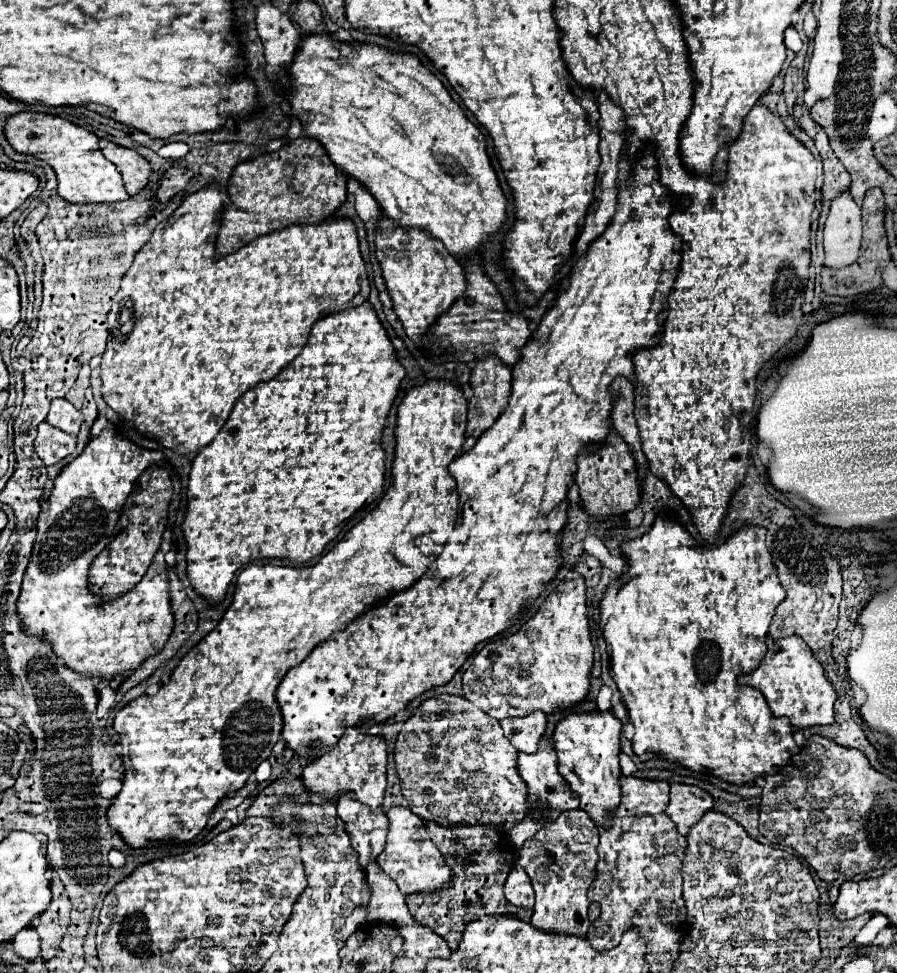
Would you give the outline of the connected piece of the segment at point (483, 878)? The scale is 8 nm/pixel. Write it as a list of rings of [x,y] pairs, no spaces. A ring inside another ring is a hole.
[[[427,822],[427,832],[439,852],[445,856],[449,868],[453,868],[453,886],[447,886],[435,894],[419,894],[407,896],[407,906],[411,916],[437,932],[441,938],[447,940],[449,948],[459,948],[459,940],[463,936],[463,928],[481,916],[517,916],[523,922],[531,922],[531,910],[517,908],[507,902],[503,896],[503,884],[507,874],[515,864],[515,846],[507,842],[503,834],[491,830],[489,826],[457,826],[455,830],[447,830],[435,822]]]

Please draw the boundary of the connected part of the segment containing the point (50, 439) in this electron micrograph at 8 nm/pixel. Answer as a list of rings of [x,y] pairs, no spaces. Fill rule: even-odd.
[[[41,422],[39,434],[35,438],[35,452],[45,462],[45,466],[51,466],[51,464],[61,462],[69,454],[73,454],[75,442],[77,442],[75,436],[71,436],[47,422]]]

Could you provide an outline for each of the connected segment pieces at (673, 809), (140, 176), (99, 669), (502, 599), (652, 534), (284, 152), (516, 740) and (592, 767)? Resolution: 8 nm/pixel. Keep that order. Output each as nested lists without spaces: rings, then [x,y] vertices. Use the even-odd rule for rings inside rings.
[[[671,784],[671,802],[667,814],[677,824],[677,832],[687,836],[691,826],[713,808],[713,798],[699,786]]]
[[[101,140],[99,142],[99,150],[103,152],[103,156],[109,162],[113,162],[117,166],[119,174],[123,176],[125,190],[131,196],[145,188],[145,184],[149,182],[149,176],[151,176],[151,166],[149,166],[149,162],[143,156],[139,156],[131,148],[113,144],[109,140]]]
[[[103,430],[101,436],[91,438],[85,450],[61,470],[61,474],[55,478],[55,486],[49,496],[49,508],[43,510],[37,518],[37,538],[21,584],[17,614],[27,634],[45,638],[51,644],[55,656],[59,656],[63,664],[67,664],[67,668],[89,678],[99,676],[111,680],[117,674],[125,674],[139,668],[149,656],[157,654],[165,646],[167,638],[173,632],[169,578],[163,564],[151,562],[143,580],[131,592],[115,600],[101,600],[99,596],[93,596],[87,584],[89,566],[95,556],[115,538],[119,514],[123,512],[129,494],[135,490],[139,476],[149,466],[159,462],[161,454],[163,453],[159,450],[141,448],[113,430]]]
[[[623,146],[621,158],[619,158],[619,212],[615,212],[615,220],[611,220],[611,224],[607,226],[607,232],[603,232],[603,236],[599,236],[599,240],[593,240],[591,248],[587,248],[587,252],[577,258],[577,262],[571,270],[571,276],[569,276],[569,286],[557,296],[553,308],[543,316],[535,336],[531,336],[531,340],[525,344],[521,358],[513,366],[511,396],[509,396],[509,404],[503,410],[503,414],[495,420],[495,424],[489,430],[485,430],[479,436],[477,444],[469,452],[455,458],[455,462],[449,466],[449,472],[457,482],[461,516],[459,516],[459,522],[457,522],[453,534],[449,536],[441,556],[435,560],[435,568],[429,568],[423,574],[423,578],[419,578],[409,590],[403,590],[403,592],[395,594],[393,598],[387,598],[383,604],[375,606],[373,610],[369,610],[363,616],[359,616],[357,620],[353,620],[353,624],[349,624],[343,632],[337,632],[335,638],[319,644],[307,656],[307,660],[303,660],[303,664],[291,668],[285,674],[285,678],[281,680],[281,684],[277,688],[277,696],[275,696],[277,704],[281,708],[281,714],[283,714],[281,740],[285,742],[287,748],[291,748],[295,752],[295,756],[299,756],[299,758],[323,756],[323,752],[327,752],[335,746],[335,742],[343,736],[343,730],[349,724],[363,724],[369,728],[373,724],[387,722],[391,716],[395,716],[399,710],[403,710],[409,702],[413,702],[423,692],[447,684],[455,676],[455,672],[463,666],[463,662],[473,654],[473,650],[479,642],[491,640],[493,636],[511,628],[513,620],[521,612],[521,608],[527,602],[535,600],[547,588],[547,584],[555,578],[555,574],[563,566],[559,544],[561,544],[561,532],[567,524],[567,510],[569,510],[567,492],[569,492],[569,486],[573,484],[573,476],[577,472],[575,460],[579,456],[579,450],[583,452],[591,444],[603,444],[605,442],[607,434],[611,432],[613,402],[619,398],[619,396],[609,392],[613,380],[617,376],[625,376],[627,380],[631,380],[635,384],[633,354],[637,350],[653,348],[661,340],[663,322],[667,320],[667,298],[669,298],[669,292],[673,288],[675,276],[679,274],[679,264],[681,264],[681,240],[679,240],[679,236],[675,236],[671,232],[667,218],[669,218],[673,208],[683,208],[683,206],[687,206],[687,200],[679,200],[679,204],[675,204],[675,200],[671,200],[671,194],[667,192],[667,188],[663,188],[663,184],[659,182],[659,164],[655,164],[655,148],[645,148],[645,152],[639,152],[639,156],[635,156],[635,164],[631,164],[627,160],[627,148]]]
[[[660,512],[655,519],[653,528],[645,536],[623,544],[623,552],[625,552],[629,568],[621,576],[621,580],[613,582],[607,588],[607,594],[605,594],[603,602],[601,602],[601,622],[599,622],[599,626],[603,630],[605,642],[611,648],[611,670],[613,670],[611,678],[613,678],[613,682],[617,684],[617,688],[621,692],[623,704],[625,704],[627,714],[629,714],[629,722],[635,726],[633,752],[637,756],[643,756],[643,754],[651,752],[651,754],[657,754],[657,756],[669,760],[669,762],[677,762],[683,768],[689,768],[689,770],[695,770],[695,772],[709,772],[709,774],[717,776],[723,782],[741,786],[741,784],[755,782],[761,776],[775,774],[779,768],[791,764],[791,758],[801,752],[801,746],[797,746],[795,740],[793,740],[791,724],[789,724],[789,736],[785,736],[785,732],[781,732],[775,718],[771,716],[763,694],[759,690],[755,690],[755,688],[743,688],[743,686],[737,684],[737,678],[741,674],[749,674],[761,664],[761,660],[763,660],[763,656],[767,652],[767,646],[765,646],[767,630],[769,630],[771,618],[775,616],[775,608],[785,600],[785,590],[779,584],[777,568],[775,568],[775,564],[771,560],[771,554],[769,554],[767,546],[765,546],[765,530],[763,528],[745,526],[739,532],[735,532],[733,536],[729,536],[729,540],[725,544],[721,544],[721,546],[701,548],[701,546],[695,546],[695,544],[697,542],[693,540],[693,536],[687,534],[687,530],[679,524],[679,521],[672,514]]]
[[[297,138],[277,152],[241,162],[229,178],[229,206],[221,216],[215,252],[223,258],[261,234],[283,230],[291,224],[319,224],[347,198],[347,174],[337,168],[315,138]]]
[[[533,712],[525,718],[505,718],[501,720],[501,728],[505,730],[507,740],[519,750],[519,752],[537,752],[539,740],[545,734],[547,716],[543,712]]]
[[[613,712],[569,714],[555,726],[555,752],[559,758],[559,774],[567,780],[569,788],[579,796],[581,810],[585,810],[597,826],[609,828],[611,816],[621,802],[621,722]]]

